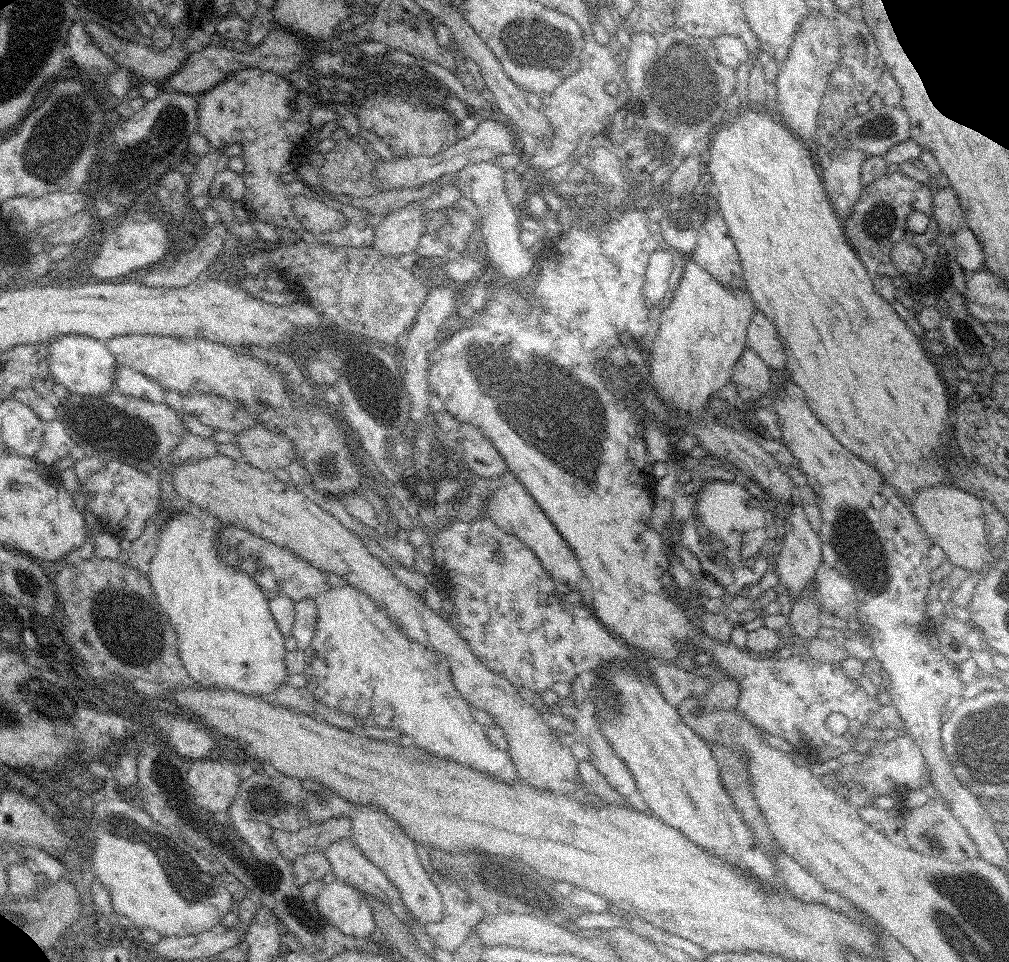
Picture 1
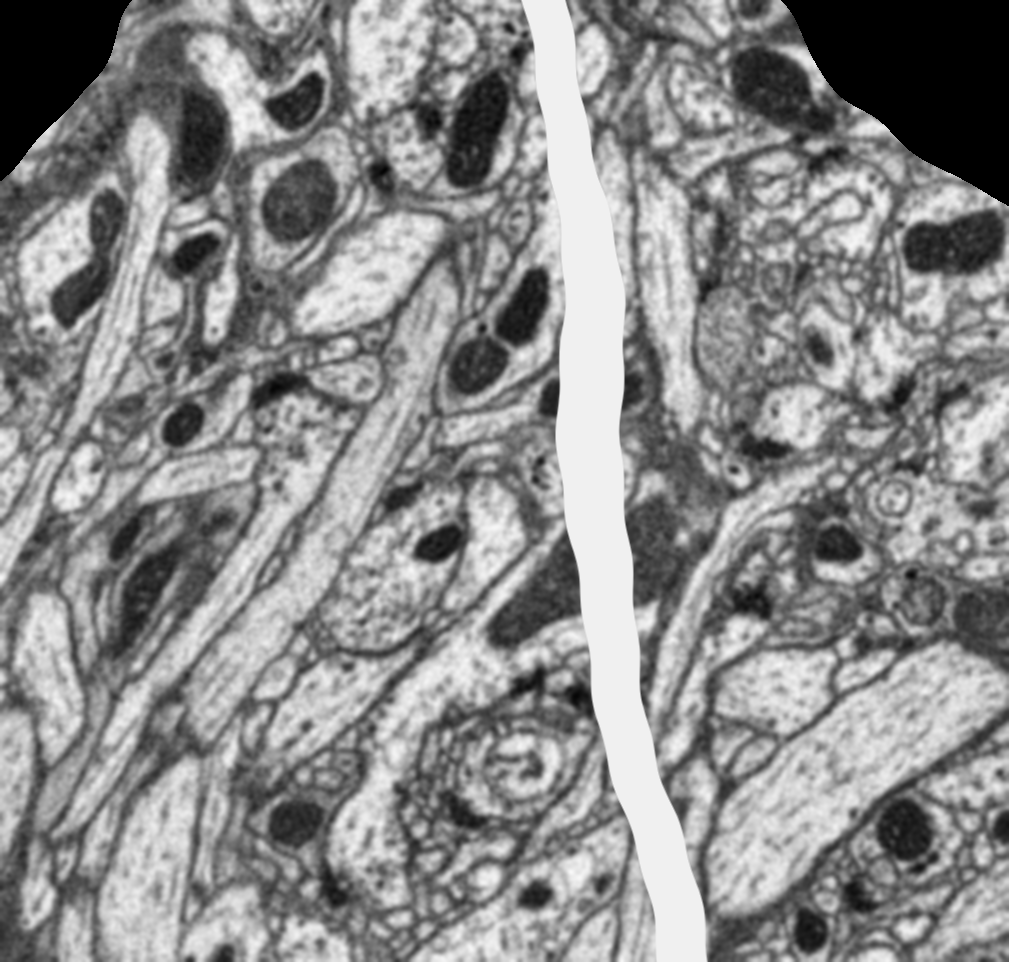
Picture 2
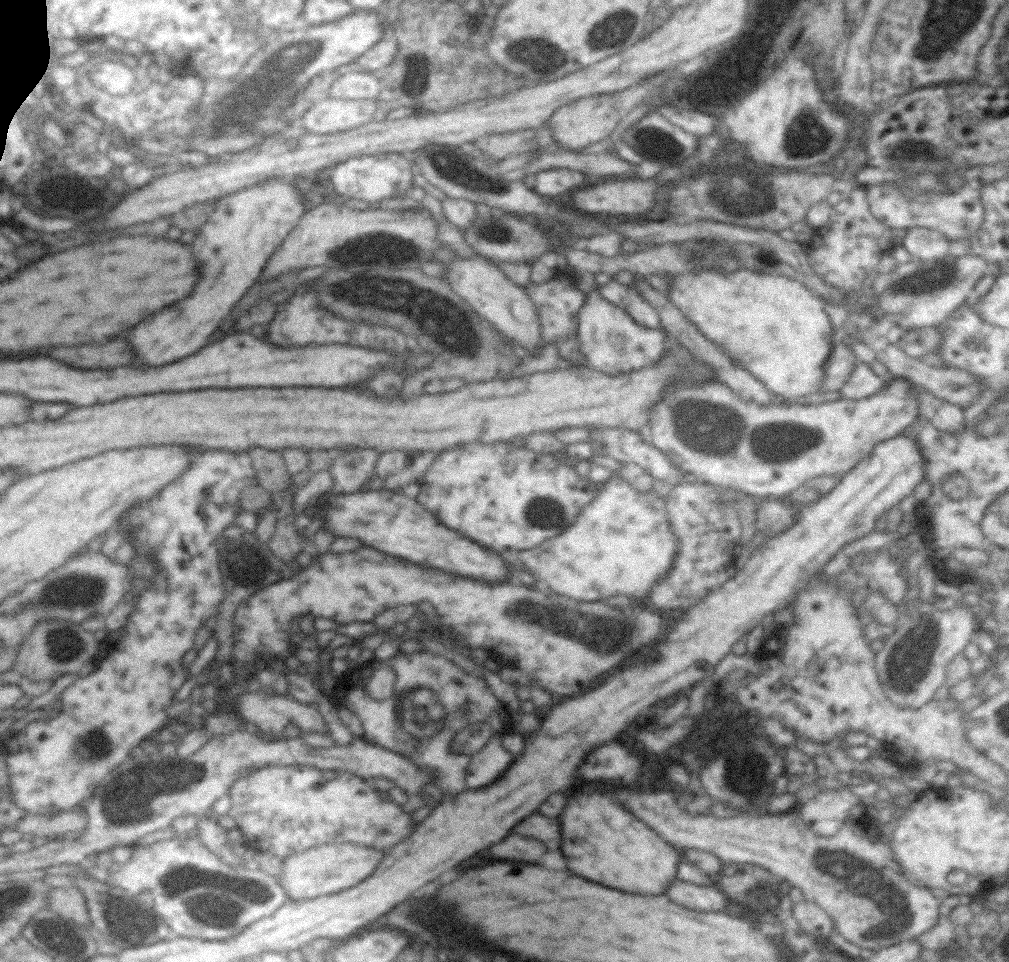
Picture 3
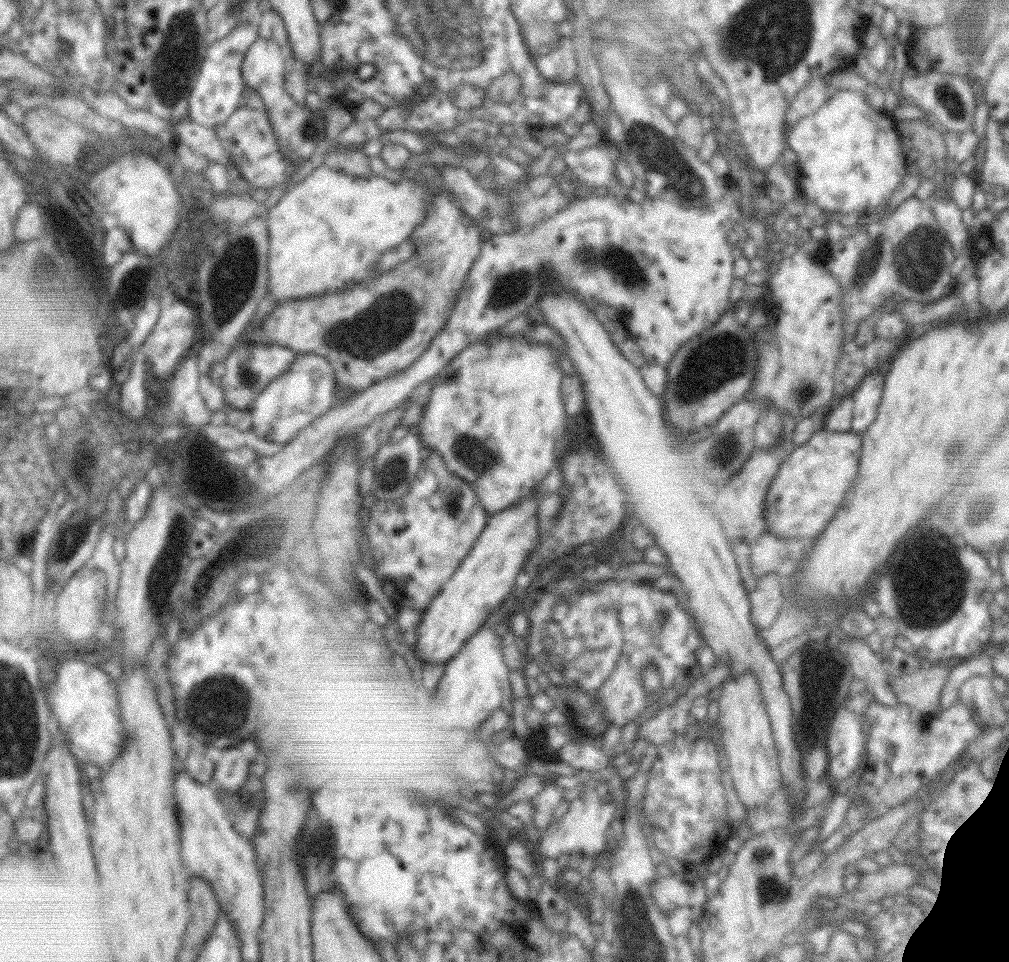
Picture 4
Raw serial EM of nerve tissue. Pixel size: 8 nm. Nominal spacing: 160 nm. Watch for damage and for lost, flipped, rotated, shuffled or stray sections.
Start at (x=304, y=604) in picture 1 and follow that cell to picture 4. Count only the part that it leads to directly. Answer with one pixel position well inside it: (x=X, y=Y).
(x=306, y=391)

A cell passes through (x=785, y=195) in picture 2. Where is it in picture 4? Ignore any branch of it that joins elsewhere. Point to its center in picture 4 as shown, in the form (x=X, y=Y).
(x=560, y=65)

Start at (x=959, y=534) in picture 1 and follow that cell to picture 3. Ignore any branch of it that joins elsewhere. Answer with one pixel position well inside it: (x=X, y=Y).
(x=327, y=870)

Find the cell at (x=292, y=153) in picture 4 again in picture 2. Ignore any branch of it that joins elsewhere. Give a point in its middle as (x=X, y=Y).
(x=449, y=85)

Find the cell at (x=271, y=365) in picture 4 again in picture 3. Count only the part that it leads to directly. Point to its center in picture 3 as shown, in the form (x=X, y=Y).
(x=629, y=298)

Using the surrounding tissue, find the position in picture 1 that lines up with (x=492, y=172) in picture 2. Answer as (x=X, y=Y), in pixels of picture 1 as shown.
(x=148, y=422)

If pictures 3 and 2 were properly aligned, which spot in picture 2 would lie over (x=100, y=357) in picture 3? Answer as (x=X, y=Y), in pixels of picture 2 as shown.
(x=40, y=814)

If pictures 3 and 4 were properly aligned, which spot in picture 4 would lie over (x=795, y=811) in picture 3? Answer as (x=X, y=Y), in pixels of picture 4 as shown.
(x=791, y=310)

